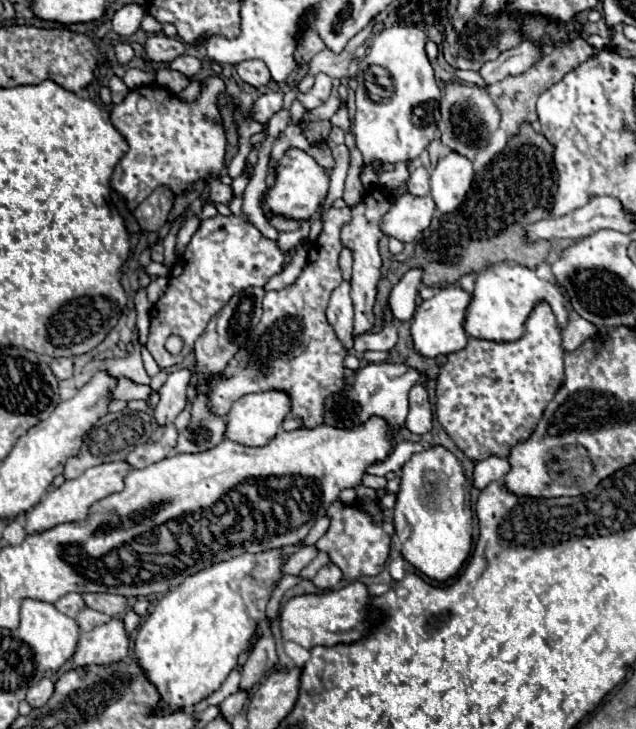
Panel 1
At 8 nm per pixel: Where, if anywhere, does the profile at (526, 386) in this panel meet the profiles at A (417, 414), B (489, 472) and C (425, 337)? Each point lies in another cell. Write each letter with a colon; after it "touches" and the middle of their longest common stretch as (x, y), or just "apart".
A: touches (432, 409)
B: touches (490, 456)
C: touches (459, 349)

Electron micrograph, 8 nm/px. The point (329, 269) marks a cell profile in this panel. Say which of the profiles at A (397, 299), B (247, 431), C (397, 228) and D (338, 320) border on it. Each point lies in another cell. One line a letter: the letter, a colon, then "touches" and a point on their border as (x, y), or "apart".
A: apart
B: touches (262, 392)
C: apart
D: touches (330, 324)

